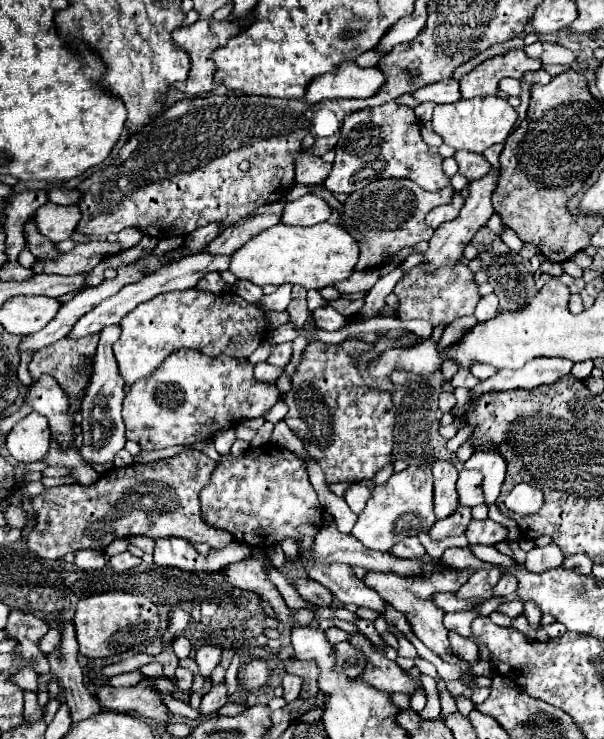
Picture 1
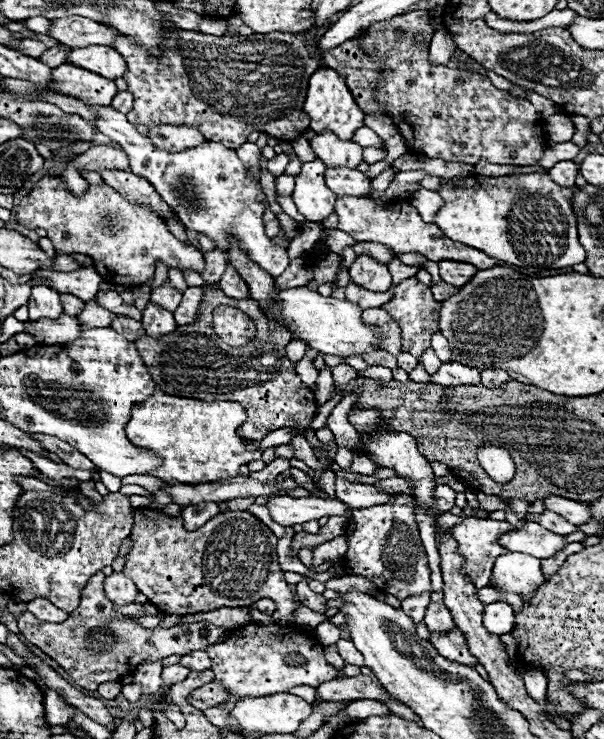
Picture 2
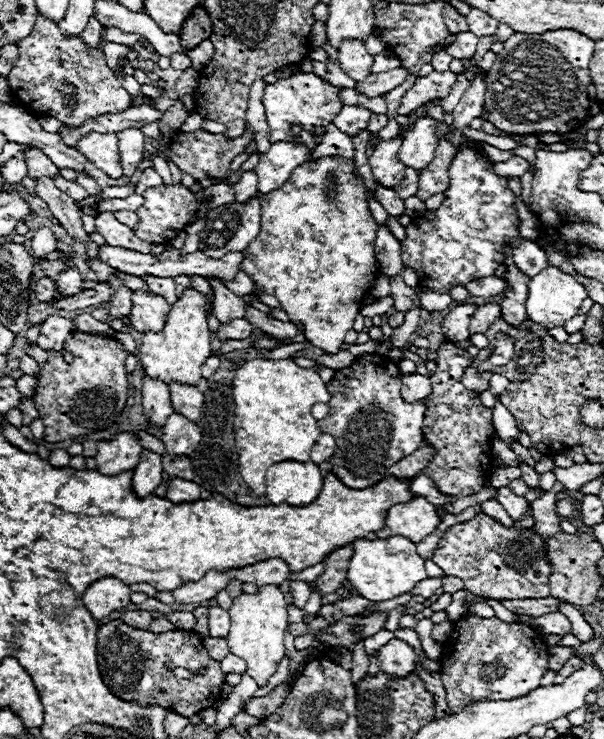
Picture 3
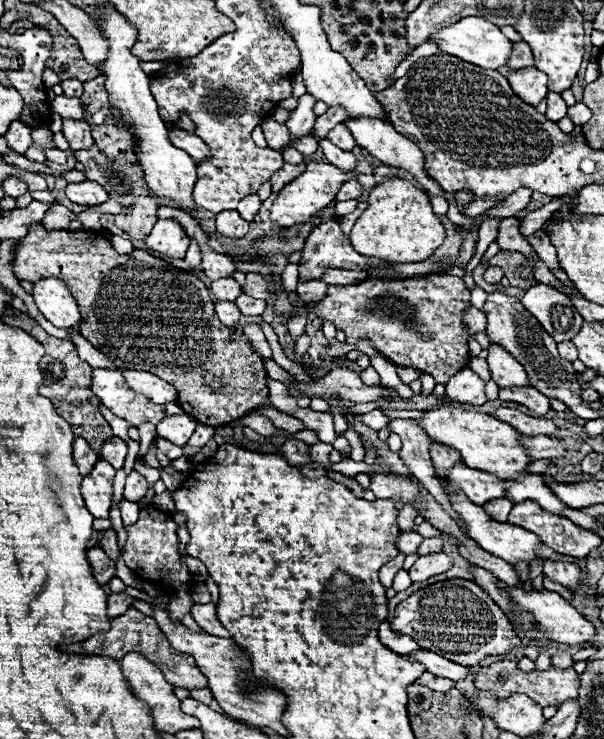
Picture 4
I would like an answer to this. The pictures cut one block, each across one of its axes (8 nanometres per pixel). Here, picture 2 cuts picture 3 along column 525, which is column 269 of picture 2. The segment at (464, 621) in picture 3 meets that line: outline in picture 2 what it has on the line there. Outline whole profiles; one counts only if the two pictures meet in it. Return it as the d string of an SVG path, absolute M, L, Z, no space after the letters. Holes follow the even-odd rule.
M248 624L246 628L234 630L224 642L208 646L206 652L212 660L214 682L220 682L234 700L288 692L296 686L318 688L322 682L328 682L338 674L338 670L326 662L322 644L316 638L302 636L292 624Z

